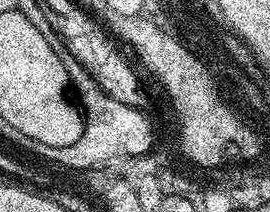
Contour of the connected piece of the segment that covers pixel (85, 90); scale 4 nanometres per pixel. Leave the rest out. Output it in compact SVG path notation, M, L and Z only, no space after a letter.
M73 53L63 55L60 59L68 72L73 76L73 91L79 94L83 116L83 132L79 138L79 163L81 170L91 168L103 169L106 163L118 164L120 159L137 158L150 151L157 139L157 131L151 128L148 116L144 112L129 105L121 105L121 101L113 101L109 93L105 93L89 77L89 73L73 57Z

